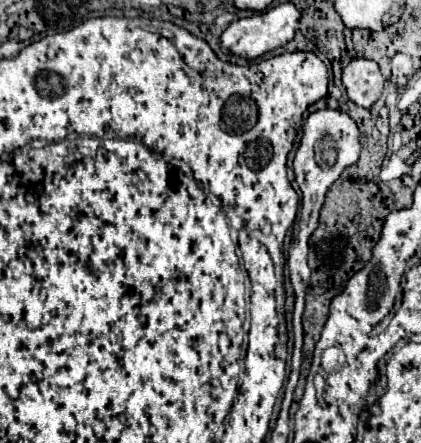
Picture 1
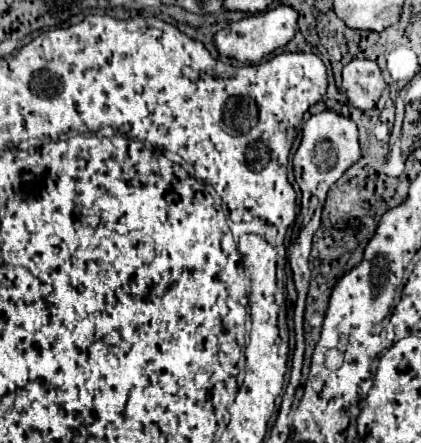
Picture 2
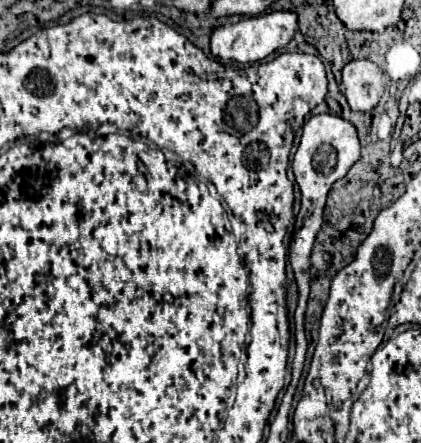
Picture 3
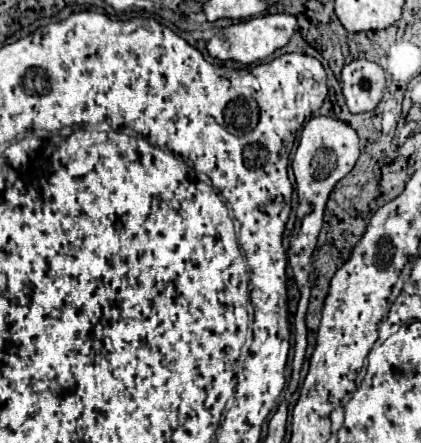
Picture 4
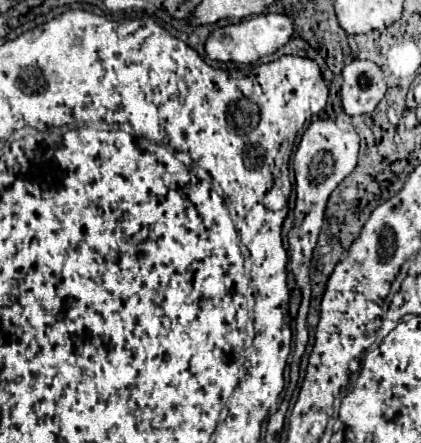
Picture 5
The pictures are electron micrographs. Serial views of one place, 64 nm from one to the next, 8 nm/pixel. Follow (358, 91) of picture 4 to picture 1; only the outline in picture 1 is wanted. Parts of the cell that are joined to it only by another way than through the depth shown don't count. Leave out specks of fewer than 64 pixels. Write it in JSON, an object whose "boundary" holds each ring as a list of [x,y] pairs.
{"boundary":[[[354,58],[342,70],[342,82],[346,86],[348,98],[362,108],[372,108],[384,90],[384,78],[374,60]]]}

